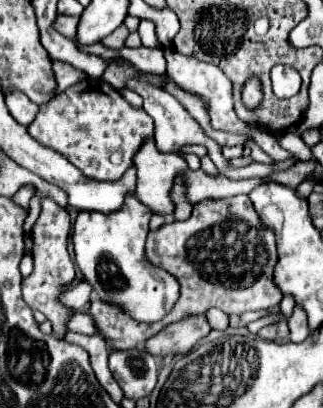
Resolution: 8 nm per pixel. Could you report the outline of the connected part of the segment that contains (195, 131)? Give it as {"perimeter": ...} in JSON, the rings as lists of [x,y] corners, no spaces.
{"perimeter":[[[131,81],[131,85],[127,85],[127,87],[133,89],[133,91],[137,91],[137,93],[143,97],[143,109],[145,109],[145,111],[151,115],[151,119],[155,121],[155,145],[157,145],[157,149],[163,151],[163,153],[181,153],[181,147],[183,147],[183,145],[205,145],[207,151],[209,151],[209,157],[217,163],[219,173],[234,181],[267,176],[271,173],[285,171],[285,169],[289,169],[291,165],[295,165],[295,159],[297,159],[297,157],[285,159],[285,161],[275,161],[272,165],[254,162],[251,163],[251,165],[245,165],[245,167],[227,167],[227,161],[225,161],[225,157],[223,157],[223,153],[221,153],[219,143],[215,143],[215,141],[203,131],[203,127],[189,115],[189,111],[187,111],[173,95],[169,95],[165,89],[159,89],[159,87],[141,83],[141,81]]]}

